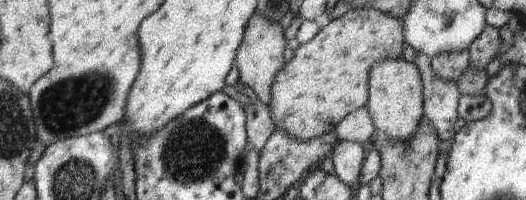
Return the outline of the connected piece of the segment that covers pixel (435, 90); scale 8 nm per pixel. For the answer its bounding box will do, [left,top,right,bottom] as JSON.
[415,53,460,158]

